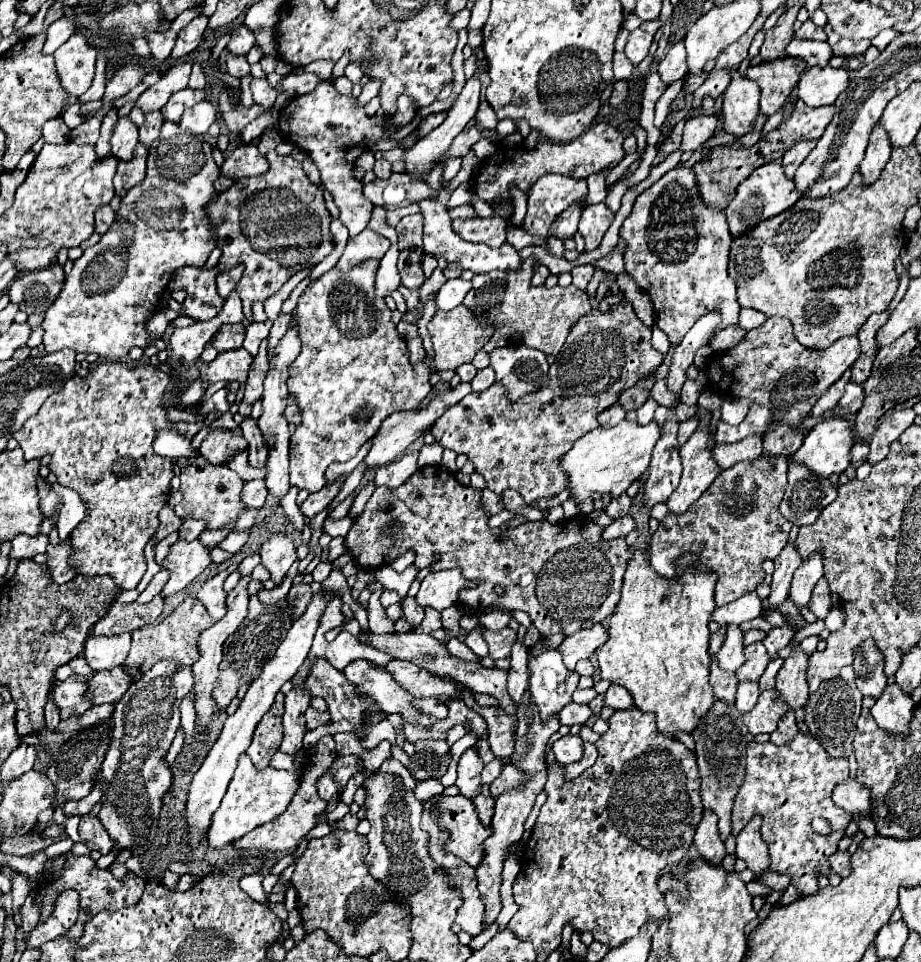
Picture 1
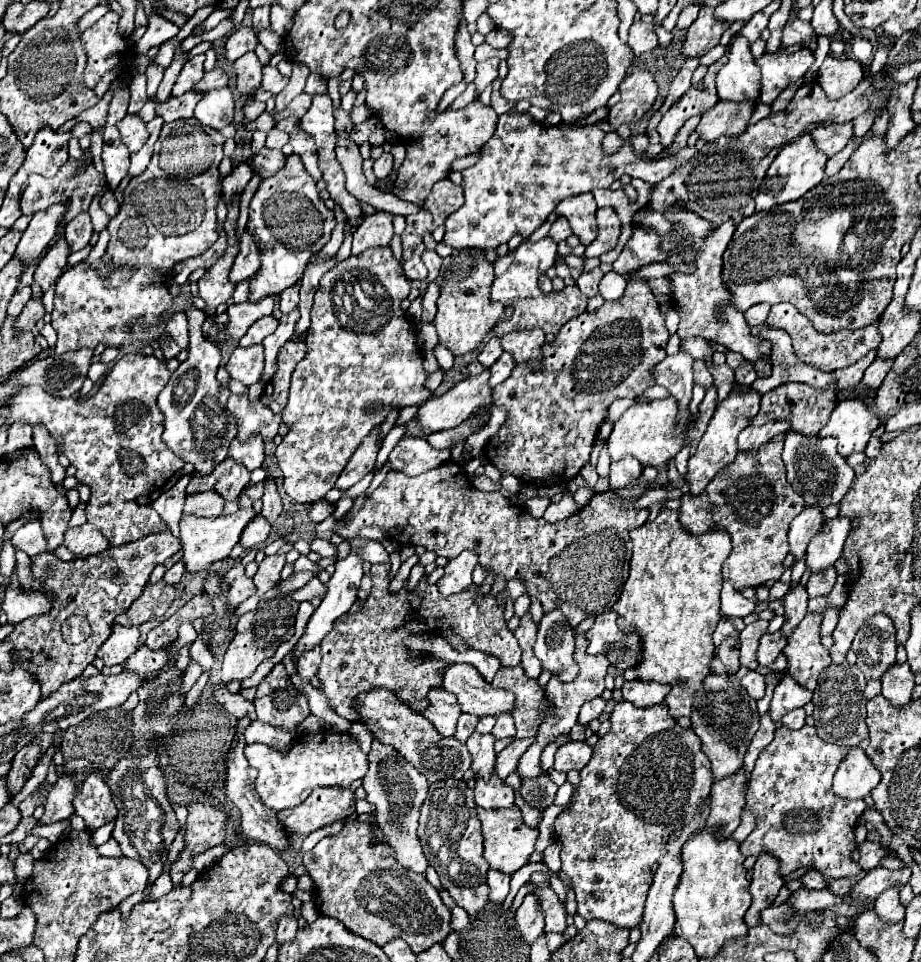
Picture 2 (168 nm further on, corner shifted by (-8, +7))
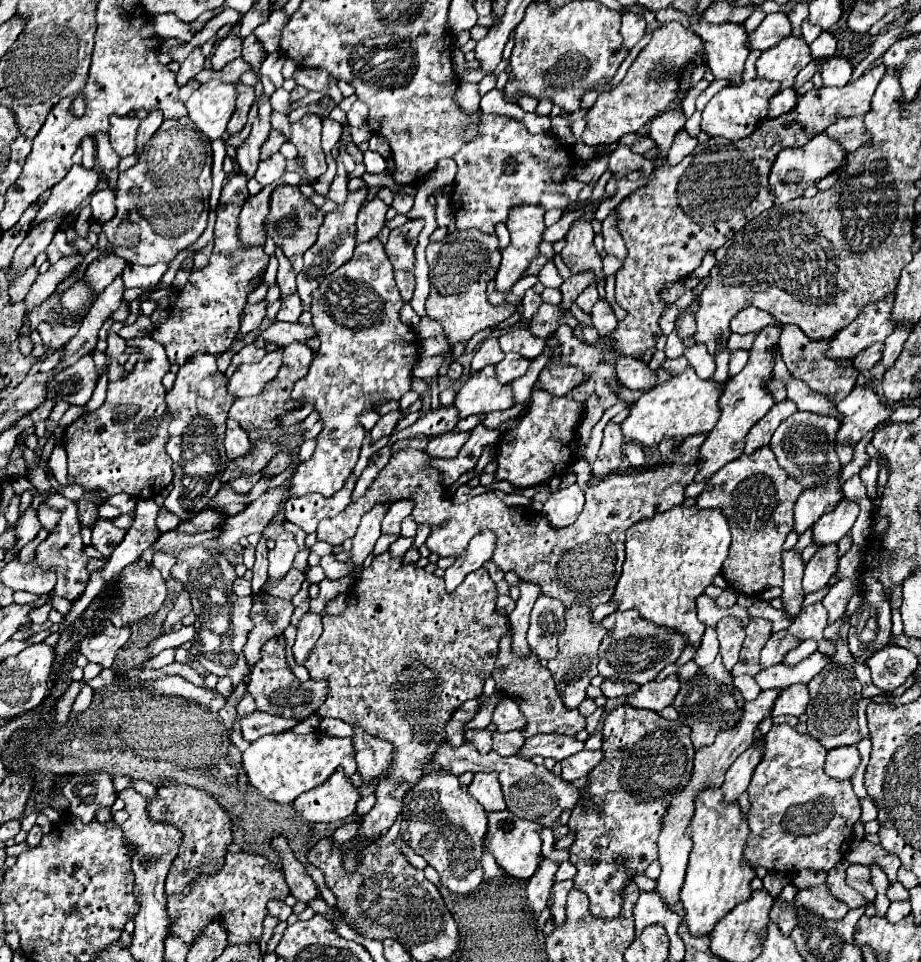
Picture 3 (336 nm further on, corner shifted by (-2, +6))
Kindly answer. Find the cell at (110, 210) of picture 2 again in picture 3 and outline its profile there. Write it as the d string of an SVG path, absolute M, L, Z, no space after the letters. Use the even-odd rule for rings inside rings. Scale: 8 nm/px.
M100 187L98 191L94 191L90 197L90 205L92 205L92 217L96 221L104 223L114 217L114 193L108 187Z

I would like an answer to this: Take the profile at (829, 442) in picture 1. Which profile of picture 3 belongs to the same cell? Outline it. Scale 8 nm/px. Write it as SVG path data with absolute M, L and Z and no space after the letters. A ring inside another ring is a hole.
M854 387L846 399L836 405L840 413L840 429L836 433L836 445L854 447L868 431L878 423L888 421L892 409L882 405L878 395L864 387Z

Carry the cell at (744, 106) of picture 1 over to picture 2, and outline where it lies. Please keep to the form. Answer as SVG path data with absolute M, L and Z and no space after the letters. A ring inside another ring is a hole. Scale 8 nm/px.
M742 36L730 40L728 62L720 68L716 90L720 100L758 100L760 96L760 72L758 64L750 52L750 42Z

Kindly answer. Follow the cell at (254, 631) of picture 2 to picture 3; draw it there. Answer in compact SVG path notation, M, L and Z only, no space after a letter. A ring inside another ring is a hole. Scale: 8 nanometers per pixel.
M262 593L260 597L254 597L254 605L250 609L254 629L248 633L248 641L244 645L244 657L250 667L256 661L260 661L262 647L270 639L280 637L284 633L284 629L290 625L292 611L294 611L292 603L280 597L272 597L266 593Z

